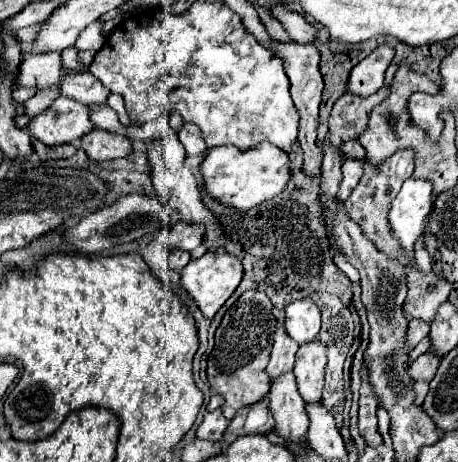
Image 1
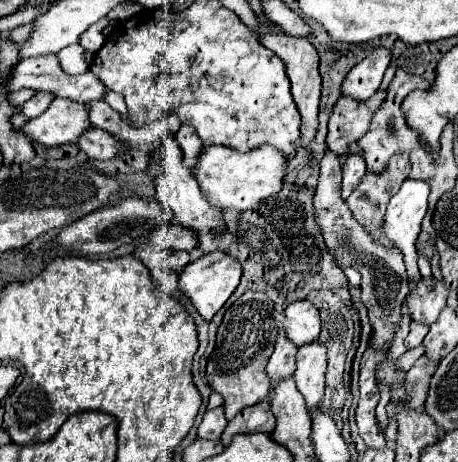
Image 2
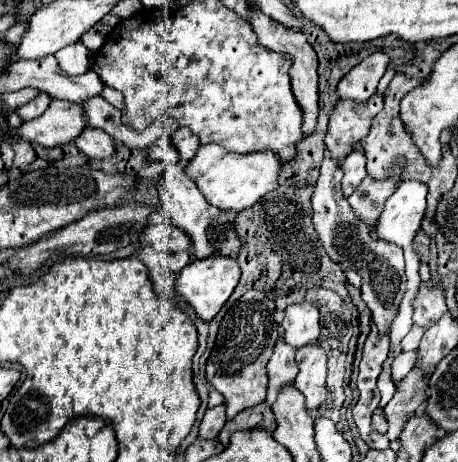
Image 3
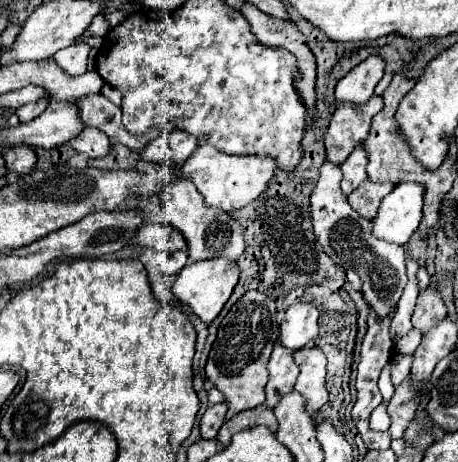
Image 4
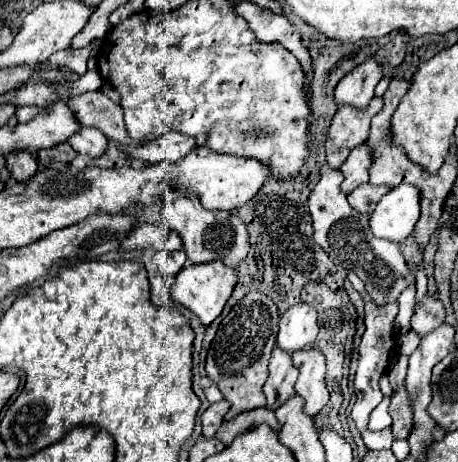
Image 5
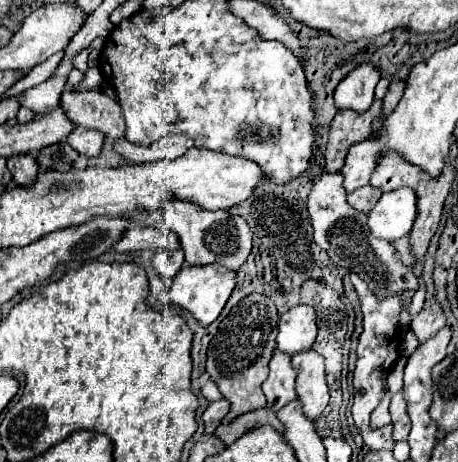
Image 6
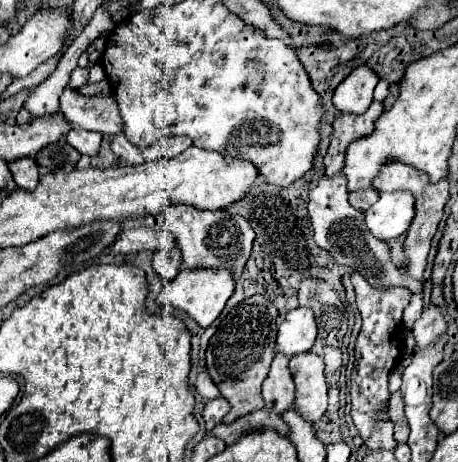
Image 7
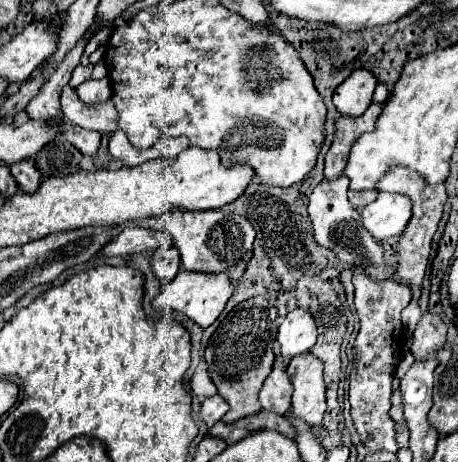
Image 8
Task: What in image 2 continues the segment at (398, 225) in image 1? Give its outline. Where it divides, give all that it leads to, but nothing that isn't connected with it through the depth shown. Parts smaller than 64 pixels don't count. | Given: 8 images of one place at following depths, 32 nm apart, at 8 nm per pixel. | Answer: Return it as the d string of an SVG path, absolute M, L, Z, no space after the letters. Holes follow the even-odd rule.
M404 180L404 184L400 186L400 190L390 198L386 214L384 214L384 224L382 224L382 232L384 236L388 236L388 240L392 240L404 254L404 262L406 262L406 274L408 274L408 296L412 294L414 284L420 282L420 272L418 272L418 252L416 252L416 238L420 234L422 228L422 218L428 212L428 194L430 194L430 186L422 180Z

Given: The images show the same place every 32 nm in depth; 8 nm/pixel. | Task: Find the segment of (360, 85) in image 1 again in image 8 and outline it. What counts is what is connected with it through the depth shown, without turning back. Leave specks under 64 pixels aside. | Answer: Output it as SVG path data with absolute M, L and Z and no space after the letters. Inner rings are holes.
M354 70L334 92L334 106L342 116L362 116L372 102L378 80L368 70Z

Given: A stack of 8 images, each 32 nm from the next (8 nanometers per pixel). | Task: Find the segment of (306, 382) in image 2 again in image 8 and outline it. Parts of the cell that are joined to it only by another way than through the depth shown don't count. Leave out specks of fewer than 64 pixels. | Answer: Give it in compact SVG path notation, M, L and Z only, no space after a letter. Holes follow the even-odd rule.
M308 352L292 358L286 372L294 386L290 416L304 420L310 426L318 426L326 412L326 384L322 380L322 362Z

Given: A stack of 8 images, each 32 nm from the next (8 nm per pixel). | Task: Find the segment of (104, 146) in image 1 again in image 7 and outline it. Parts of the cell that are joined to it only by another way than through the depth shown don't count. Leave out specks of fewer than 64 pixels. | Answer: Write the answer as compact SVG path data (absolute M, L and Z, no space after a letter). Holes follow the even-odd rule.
M72 128L66 134L66 142L72 144L80 154L96 156L98 150L100 150L102 134L100 132L90 132L90 130L84 130L84 128Z

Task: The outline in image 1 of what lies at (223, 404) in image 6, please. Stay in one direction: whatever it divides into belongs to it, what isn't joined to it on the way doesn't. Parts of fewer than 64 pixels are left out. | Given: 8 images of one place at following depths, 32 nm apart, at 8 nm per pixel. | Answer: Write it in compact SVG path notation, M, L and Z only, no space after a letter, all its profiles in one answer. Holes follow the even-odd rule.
M218 408L218 410L206 412L206 416L204 416L202 424L198 426L198 432L196 432L196 434L198 434L198 438L202 438L202 440L218 442L218 440L222 440L222 434L224 434L226 426L228 426L228 420L226 420L226 416L222 414L222 410Z

